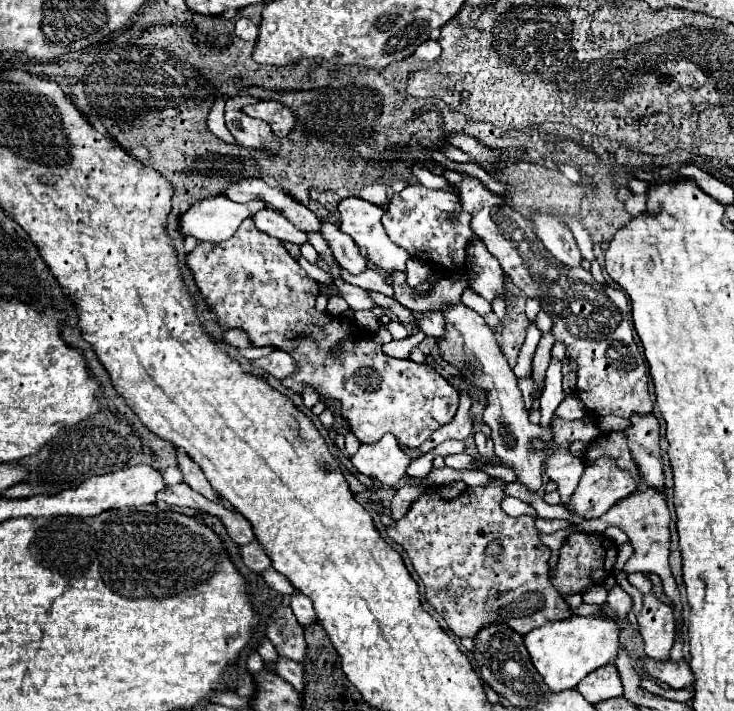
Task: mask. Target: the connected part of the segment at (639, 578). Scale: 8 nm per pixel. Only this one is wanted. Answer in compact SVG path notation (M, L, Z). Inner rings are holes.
M631 573L629 577L629 583L633 587L637 587L641 593L651 593L653 591L653 583L649 579L649 573Z

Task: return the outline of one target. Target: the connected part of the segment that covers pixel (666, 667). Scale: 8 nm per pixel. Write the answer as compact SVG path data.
M645 659L645 661L639 661L639 665L645 671L649 671L657 681L665 681L673 689L683 689L683 687L693 683L693 673L691 673L691 669L689 669L689 665L685 661L679 661L679 663L671 663L671 661L657 663L657 661Z

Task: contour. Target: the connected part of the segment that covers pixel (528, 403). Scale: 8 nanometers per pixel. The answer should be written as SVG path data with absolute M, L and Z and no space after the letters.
M531 377L519 379L519 389L521 389L526 409L530 410L533 403L533 379Z

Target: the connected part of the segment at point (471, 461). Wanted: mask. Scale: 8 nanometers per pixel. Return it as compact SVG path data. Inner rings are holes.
M465 453L449 455L445 458L445 465L454 469L469 469L474 466L476 459Z

